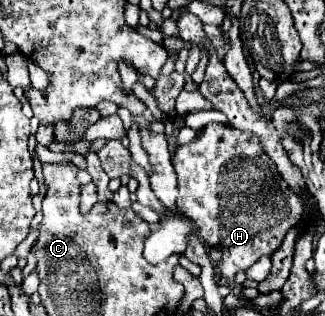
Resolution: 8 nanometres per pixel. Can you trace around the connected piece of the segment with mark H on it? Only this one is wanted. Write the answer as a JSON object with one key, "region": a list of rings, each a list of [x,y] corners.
{"region":[[[208,123],[198,139],[178,147],[174,171],[178,175],[176,207],[196,223],[198,235],[210,247],[222,251],[216,267],[226,281],[248,271],[262,255],[272,255],[288,229],[302,219],[302,199],[290,187],[280,187],[280,175],[274,175],[260,139],[230,123]]]}

